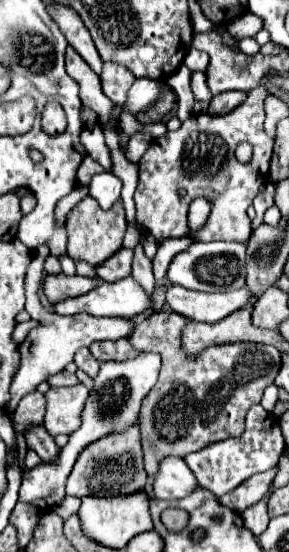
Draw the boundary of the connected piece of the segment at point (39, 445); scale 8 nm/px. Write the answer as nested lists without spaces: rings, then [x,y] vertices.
[[[33,426],[29,428],[29,432],[25,434],[25,440],[27,440],[27,446],[31,450],[35,450],[43,462],[53,462],[57,460],[57,444],[53,442],[53,438],[45,432],[43,426]]]

